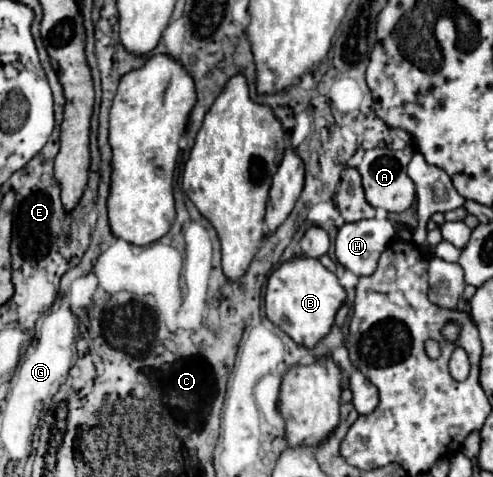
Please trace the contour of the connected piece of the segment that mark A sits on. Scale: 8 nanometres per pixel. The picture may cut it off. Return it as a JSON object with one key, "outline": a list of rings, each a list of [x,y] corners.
{"outline":[[[407,146],[403,150],[391,150],[391,148],[373,148],[365,150],[363,162],[359,164],[359,174],[363,178],[363,190],[365,198],[373,208],[385,208],[387,212],[403,212],[407,210],[415,200],[415,186],[411,178],[407,176],[407,164],[413,156],[413,148]]]}

